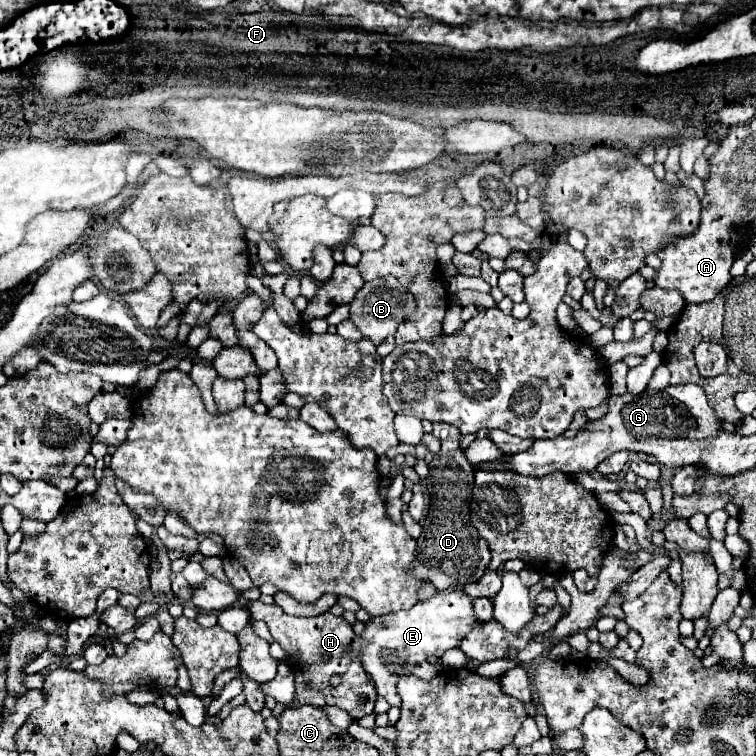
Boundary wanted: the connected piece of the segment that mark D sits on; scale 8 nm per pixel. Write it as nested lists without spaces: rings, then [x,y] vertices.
[[[436,422],[432,434],[442,442],[442,448],[436,456],[438,464],[430,464],[430,474],[426,478],[430,490],[430,512],[422,526],[422,536],[418,538],[416,564],[412,574],[416,578],[432,582],[438,590],[446,588],[464,588],[468,582],[478,582],[484,576],[484,570],[490,562],[490,550],[486,540],[482,540],[476,528],[470,522],[468,502],[472,496],[474,466],[460,454],[460,430],[456,426]]]

